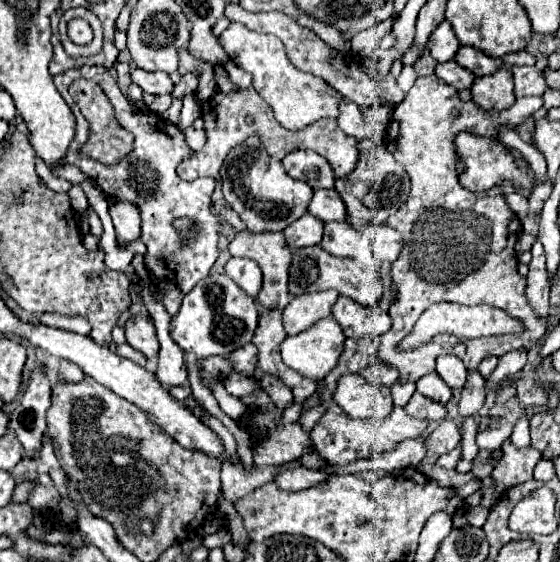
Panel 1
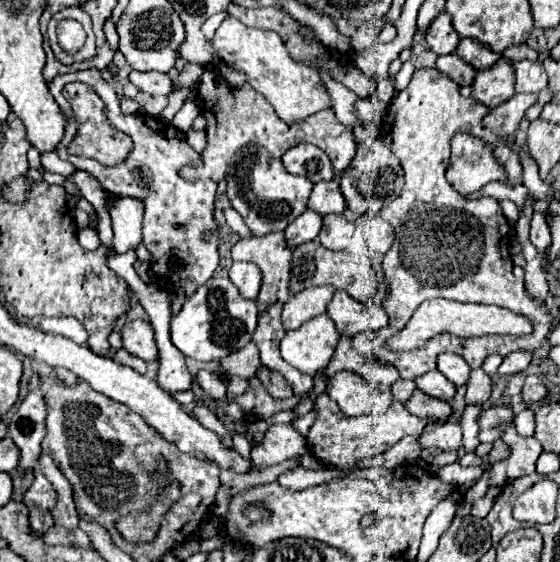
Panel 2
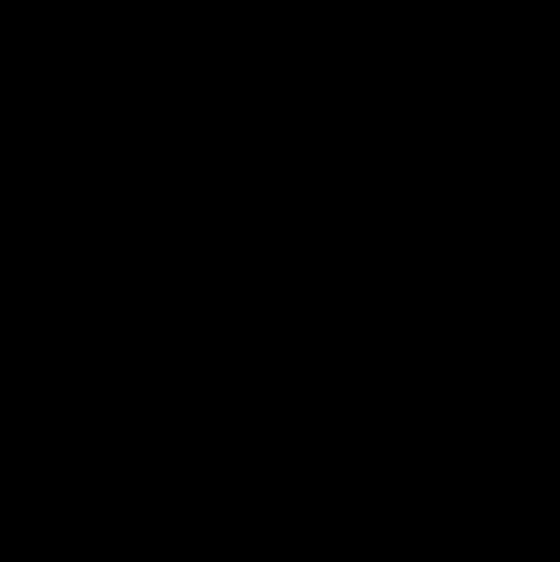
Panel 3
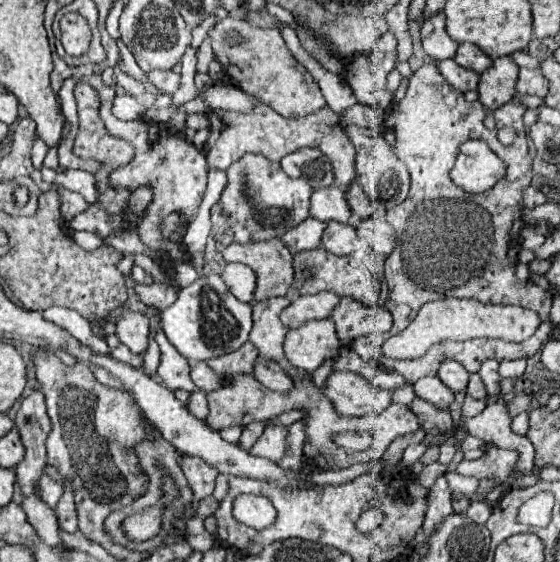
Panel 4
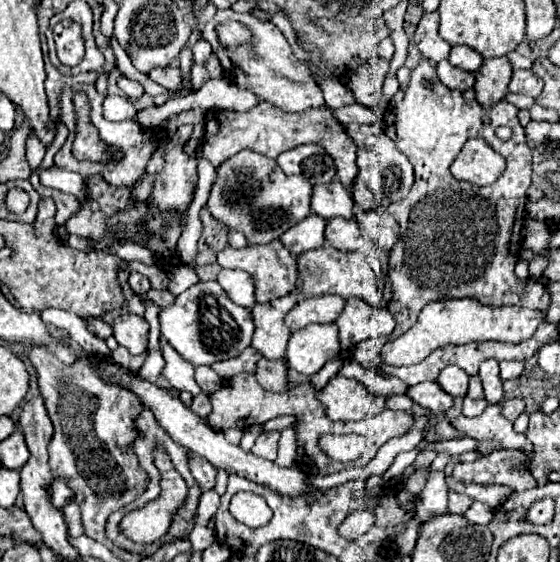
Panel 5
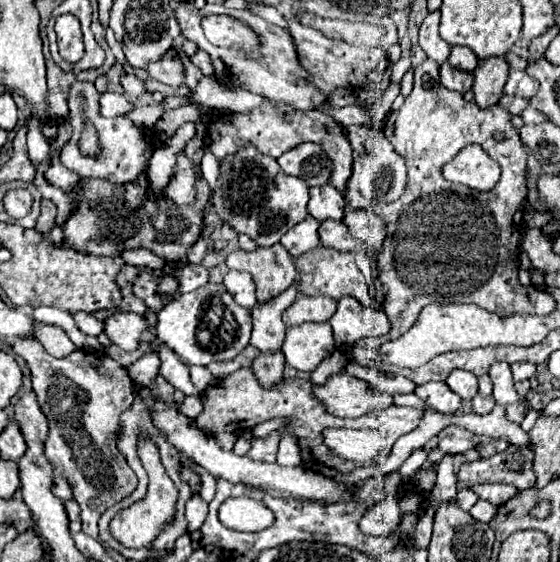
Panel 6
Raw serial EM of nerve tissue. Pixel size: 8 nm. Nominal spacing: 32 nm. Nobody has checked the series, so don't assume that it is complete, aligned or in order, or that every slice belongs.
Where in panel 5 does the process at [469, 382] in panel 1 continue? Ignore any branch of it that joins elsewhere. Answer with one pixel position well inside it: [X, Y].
[476, 390]

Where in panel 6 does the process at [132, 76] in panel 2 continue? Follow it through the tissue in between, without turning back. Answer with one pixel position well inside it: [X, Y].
[172, 71]

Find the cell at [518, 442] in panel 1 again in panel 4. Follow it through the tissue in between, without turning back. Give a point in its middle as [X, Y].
[520, 425]

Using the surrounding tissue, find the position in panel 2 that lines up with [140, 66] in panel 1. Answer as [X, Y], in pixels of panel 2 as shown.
[134, 67]

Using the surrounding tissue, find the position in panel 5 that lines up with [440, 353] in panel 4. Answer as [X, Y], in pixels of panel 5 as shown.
[440, 357]

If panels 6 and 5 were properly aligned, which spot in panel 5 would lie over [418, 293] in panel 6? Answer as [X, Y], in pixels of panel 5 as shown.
[421, 289]

